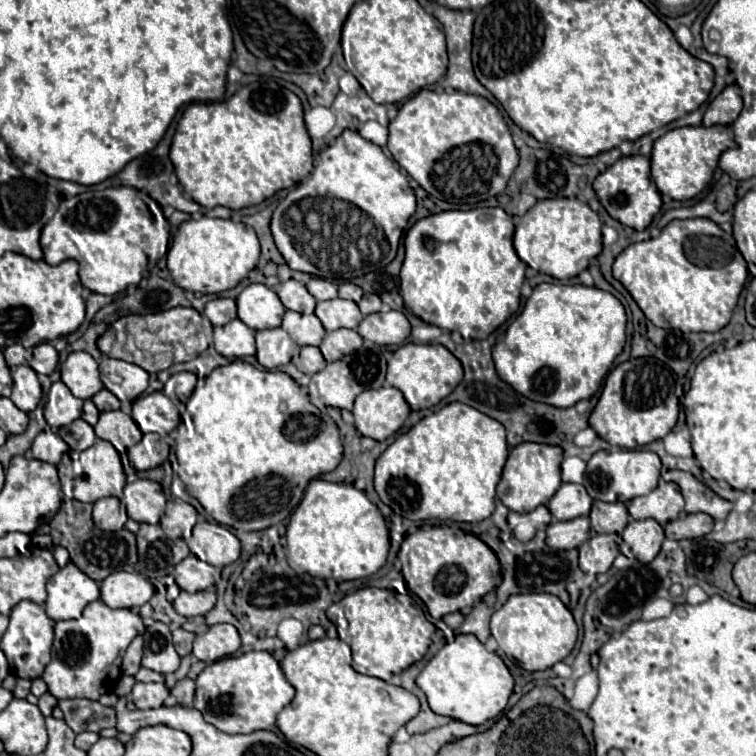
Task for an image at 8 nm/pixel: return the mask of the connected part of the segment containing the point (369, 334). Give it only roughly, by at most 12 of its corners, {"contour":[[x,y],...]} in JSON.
{"contour":[[382,310],[360,322],[358,334],[378,346],[410,336],[402,312]]}

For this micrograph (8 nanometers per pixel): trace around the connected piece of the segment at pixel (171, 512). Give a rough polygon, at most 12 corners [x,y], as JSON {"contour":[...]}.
{"contour":[[170,500],[160,526],[168,538],[188,540],[198,512]]}

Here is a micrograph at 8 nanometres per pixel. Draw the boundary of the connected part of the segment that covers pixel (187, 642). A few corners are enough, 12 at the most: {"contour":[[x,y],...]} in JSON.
{"contour":[[176,628],[174,636],[176,652],[186,656],[192,652],[196,634]]}

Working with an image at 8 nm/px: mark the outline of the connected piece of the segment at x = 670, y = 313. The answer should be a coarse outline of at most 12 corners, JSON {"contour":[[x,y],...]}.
{"contour":[[710,218],[630,244],[614,278],[660,328],[718,332],[748,278]]}

